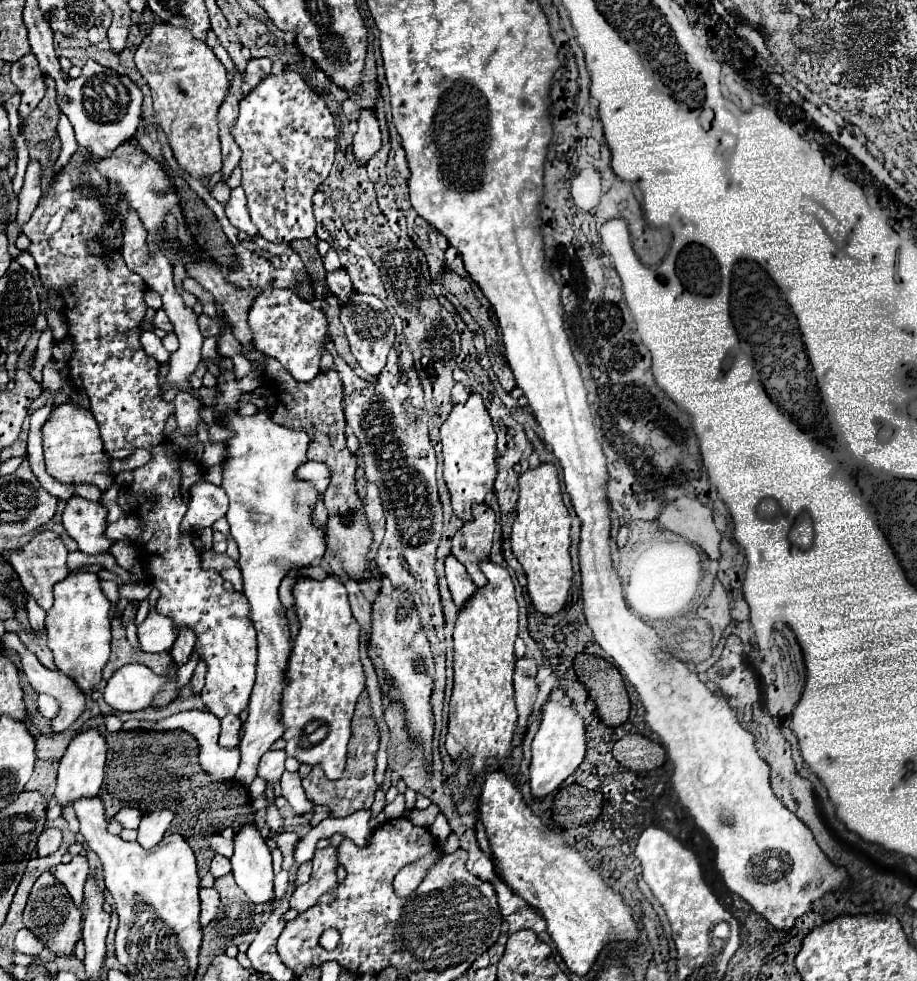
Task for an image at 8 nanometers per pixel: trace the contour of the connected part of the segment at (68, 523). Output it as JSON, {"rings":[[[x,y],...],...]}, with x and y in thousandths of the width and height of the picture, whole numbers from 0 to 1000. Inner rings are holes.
{"rings":[[[76,506],[68,522],[68,534],[85,552],[85,559],[94,565],[111,565],[122,557],[122,550],[113,548],[116,520],[109,512],[98,512],[89,506]]]}

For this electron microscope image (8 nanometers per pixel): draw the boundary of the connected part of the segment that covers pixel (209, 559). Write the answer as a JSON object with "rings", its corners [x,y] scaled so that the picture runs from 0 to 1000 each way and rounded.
{"rings":[[[225,561],[220,565],[220,575],[222,575],[222,579],[231,579],[231,581],[238,581],[240,583],[240,581],[244,581],[249,577],[255,577],[257,573],[251,571],[251,575],[249,575],[249,567],[246,565],[238,565],[233,561]]]}

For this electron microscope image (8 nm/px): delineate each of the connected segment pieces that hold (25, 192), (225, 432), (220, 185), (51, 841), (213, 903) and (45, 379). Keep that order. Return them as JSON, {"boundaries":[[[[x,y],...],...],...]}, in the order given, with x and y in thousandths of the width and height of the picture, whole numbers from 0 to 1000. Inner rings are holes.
{"boundaries":[[[[33,165],[26,181],[26,190],[20,198],[20,218],[17,218],[17,228],[20,228],[20,239],[24,239],[26,228],[33,224],[37,212],[41,210],[46,196],[44,196],[44,167]]],[[[233,430],[229,436],[227,436],[227,446],[229,446],[229,451],[242,451],[242,449],[249,449],[249,446],[253,446],[253,438],[251,436],[246,436],[246,432],[242,434],[242,430],[238,432],[238,430]]],[[[240,183],[240,186],[236,186],[236,190],[233,190],[233,192],[229,192],[229,200],[244,208],[244,206],[249,204],[249,200],[251,200],[251,192],[249,192],[249,188],[246,188],[246,186],[242,186],[242,183]]],[[[50,844],[41,854],[41,875],[50,875],[68,860],[68,848],[63,844]]],[[[218,905],[218,922],[220,922],[220,930],[218,930],[218,942],[227,944],[238,928],[238,909],[233,905]]],[[[55,365],[46,375],[46,393],[55,398],[63,398],[68,393],[68,383],[61,377],[61,367]]]]}

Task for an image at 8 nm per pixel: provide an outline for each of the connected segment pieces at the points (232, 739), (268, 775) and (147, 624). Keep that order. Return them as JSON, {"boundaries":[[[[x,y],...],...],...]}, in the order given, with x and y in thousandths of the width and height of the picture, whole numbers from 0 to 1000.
{"boundaries":[[[[255,728],[244,730],[238,758],[244,762],[257,762],[262,756],[262,740],[264,740],[264,736],[260,734],[260,730],[255,730]]],[[[292,765],[286,775],[284,775],[284,793],[288,793],[290,797],[303,797],[305,791],[310,789],[310,775],[312,775],[312,767],[305,765],[305,767],[299,767],[299,765]]],[[[164,622],[161,630],[150,638],[150,652],[155,665],[183,665],[192,652],[185,630]]]]}

